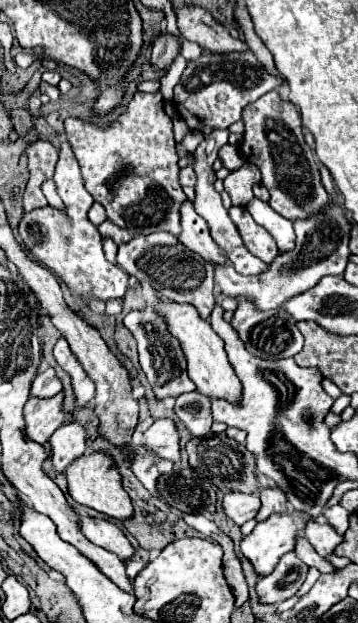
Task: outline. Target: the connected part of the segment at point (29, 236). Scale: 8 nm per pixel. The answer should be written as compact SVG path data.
M62 139L60 143L60 153L58 153L53 179L68 215L64 217L52 207L42 207L42 209L34 209L32 213L26 213L20 221L22 247L36 263L56 273L66 283L72 297L84 297L98 303L106 303L110 299L122 299L126 293L130 275L120 267L114 267L112 263L108 263L104 257L100 233L96 225L92 225L86 217L94 199L90 197L90 193L86 193L82 185L78 161L66 139Z

